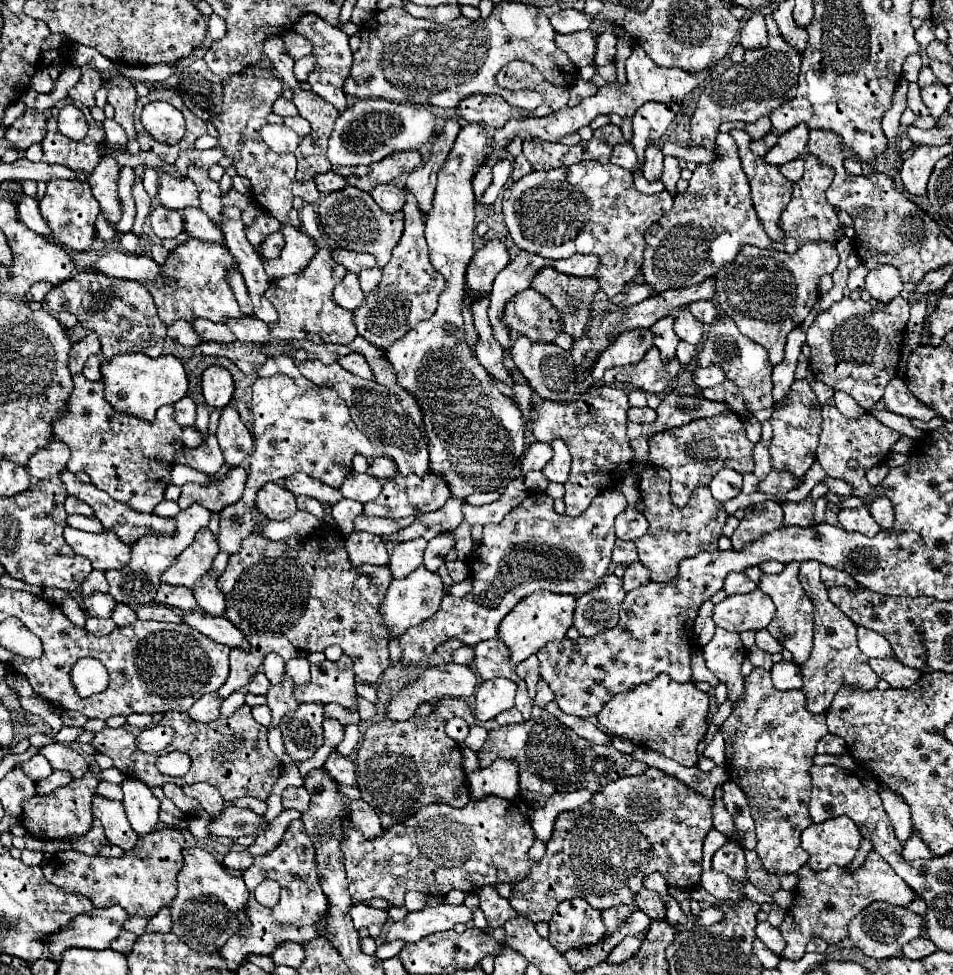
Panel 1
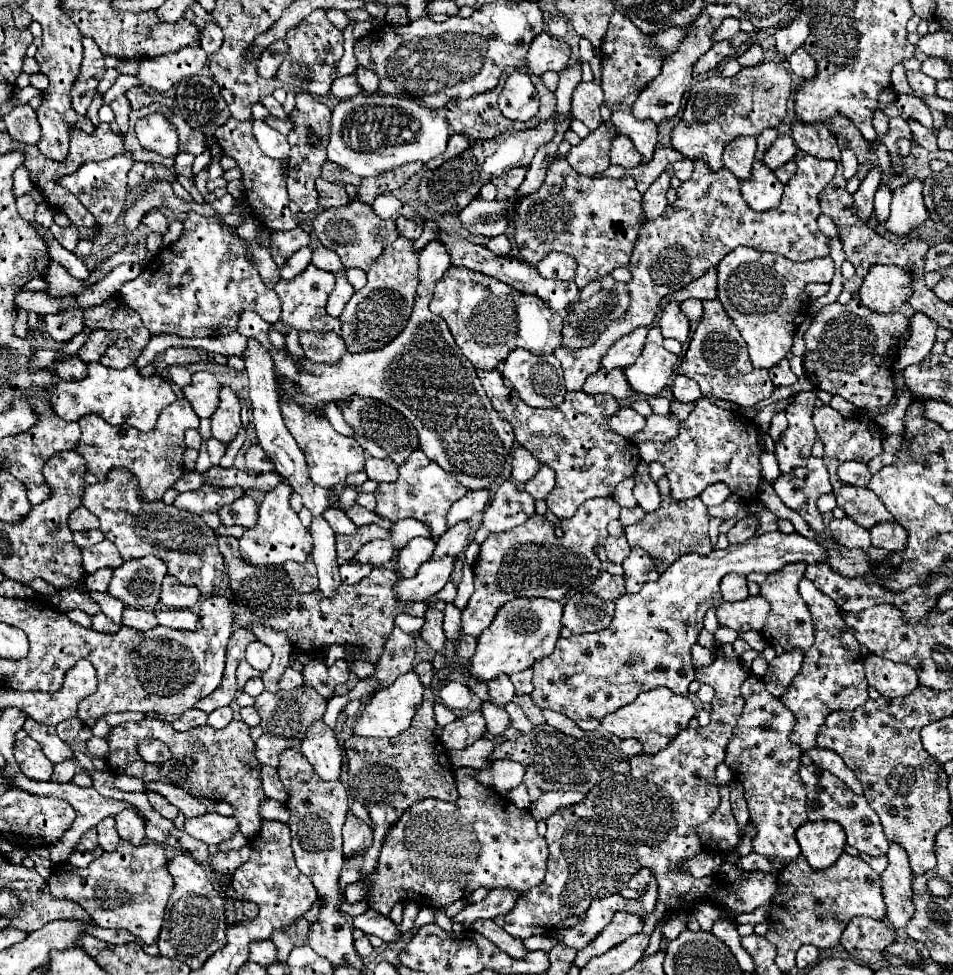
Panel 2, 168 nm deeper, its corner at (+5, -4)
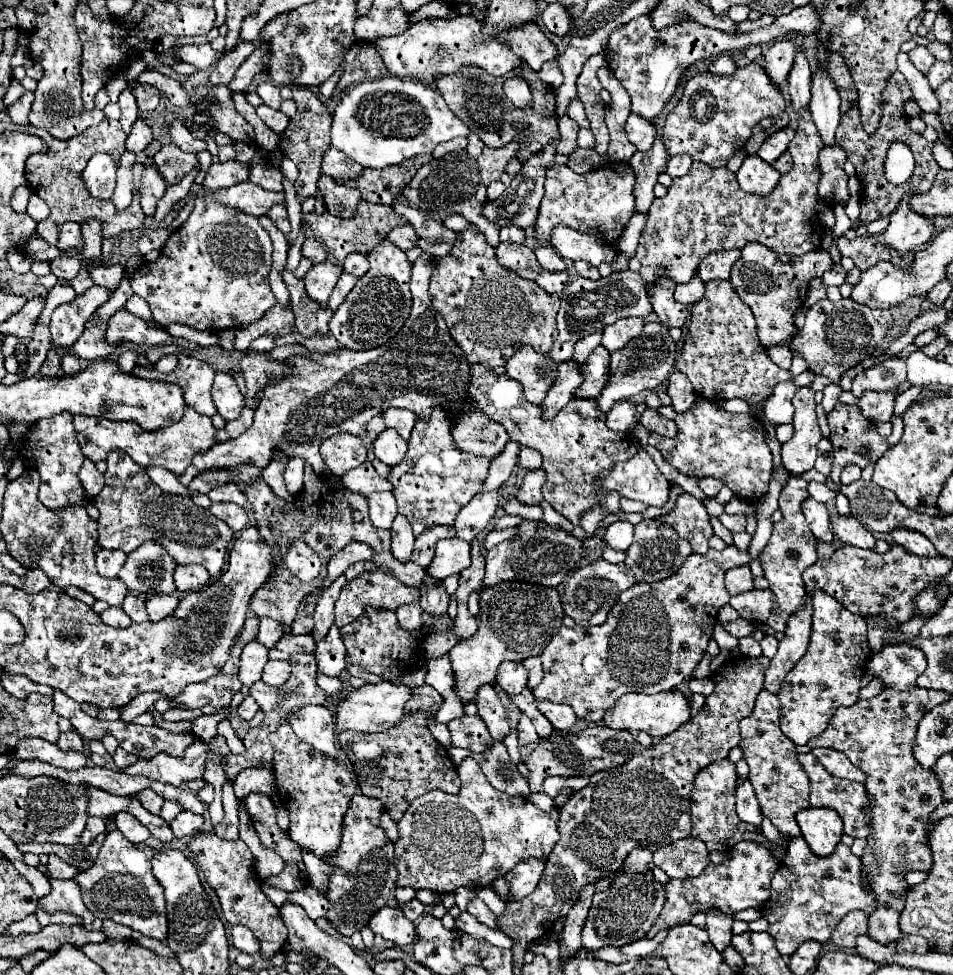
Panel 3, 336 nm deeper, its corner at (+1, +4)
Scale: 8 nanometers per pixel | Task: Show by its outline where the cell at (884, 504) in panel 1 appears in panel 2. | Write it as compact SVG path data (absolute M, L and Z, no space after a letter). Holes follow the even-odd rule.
M877 524L871 528L871 542L875 548L903 552L907 546L907 530L901 524Z

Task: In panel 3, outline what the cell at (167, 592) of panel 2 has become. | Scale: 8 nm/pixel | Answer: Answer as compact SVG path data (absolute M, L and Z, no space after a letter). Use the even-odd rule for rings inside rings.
M197 564L177 566L173 572L173 580L179 592L197 592L209 582L209 572Z

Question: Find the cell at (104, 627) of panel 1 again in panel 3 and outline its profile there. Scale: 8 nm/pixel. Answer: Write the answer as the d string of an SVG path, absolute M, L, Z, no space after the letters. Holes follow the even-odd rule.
M107 608L105 612L101 612L101 620L113 628L131 626L131 618L121 608Z

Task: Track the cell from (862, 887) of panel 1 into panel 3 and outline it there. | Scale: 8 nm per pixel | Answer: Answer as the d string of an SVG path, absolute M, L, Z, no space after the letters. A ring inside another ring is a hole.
M799 836L789 842L787 854L781 860L779 870L771 880L771 898L761 906L761 916L769 920L769 934L775 938L775 946L781 956L791 956L805 940L827 942L833 928L851 910L863 910L873 914L877 898L871 884L865 880L867 872L849 846L839 844L827 858L815 856L807 842Z

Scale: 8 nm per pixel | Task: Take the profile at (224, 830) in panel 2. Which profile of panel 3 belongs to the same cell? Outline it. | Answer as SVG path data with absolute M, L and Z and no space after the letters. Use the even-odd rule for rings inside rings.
M183 810L169 826L171 826L171 830L173 830L173 834L175 834L177 838L183 838L183 836L191 836L191 834L195 834L197 830L201 830L203 820L205 820L203 816L193 814L193 812L189 812L189 810Z

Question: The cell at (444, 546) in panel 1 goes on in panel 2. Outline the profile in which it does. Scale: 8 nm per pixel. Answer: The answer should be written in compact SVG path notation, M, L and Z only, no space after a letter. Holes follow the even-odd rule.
M469 520L457 522L453 528L449 528L437 540L437 548L433 552L433 558L435 556L445 556L445 554L451 554L451 556L461 554L465 550L465 546L469 544L469 538L471 538L471 524L469 524Z

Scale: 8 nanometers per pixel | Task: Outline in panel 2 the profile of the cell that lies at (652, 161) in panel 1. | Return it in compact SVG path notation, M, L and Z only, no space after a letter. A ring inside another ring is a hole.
M615 10L609 22L609 30L599 46L599 58L603 64L601 74L601 86L605 92L605 104L611 108L613 116L611 122L617 126L617 132L623 136L629 136L635 148L641 152L643 162L649 162L653 158L653 150L657 144L657 124L653 120L637 120L631 112L637 96L647 88L647 84L657 78L657 72L661 72L665 52L653 44L653 38L643 34L633 22L625 16L625 12Z

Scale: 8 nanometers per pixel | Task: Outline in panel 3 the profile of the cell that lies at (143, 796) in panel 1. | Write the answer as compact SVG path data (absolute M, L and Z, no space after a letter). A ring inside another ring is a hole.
M119 812L115 816L115 822L117 828L123 832L123 836L133 844L143 844L151 836L149 830L135 816L129 816L129 812Z

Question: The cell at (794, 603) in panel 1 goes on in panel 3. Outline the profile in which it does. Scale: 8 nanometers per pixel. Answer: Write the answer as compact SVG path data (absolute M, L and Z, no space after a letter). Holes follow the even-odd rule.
M789 478L787 484L781 490L781 498L779 498L779 510L783 512L783 520L779 524L773 524L773 534L767 542L767 546L763 548L763 552L759 554L759 562L763 566L765 578L769 580L769 588L773 590L773 594L777 596L775 606L771 610L771 616L767 618L767 626L771 626L775 632L783 632L787 618L805 608L807 604L807 590L803 584L803 570L807 566L811 566L813 562L817 562L817 554L815 554L815 538L811 538L811 528L801 512L801 502L807 498L807 482L801 478Z

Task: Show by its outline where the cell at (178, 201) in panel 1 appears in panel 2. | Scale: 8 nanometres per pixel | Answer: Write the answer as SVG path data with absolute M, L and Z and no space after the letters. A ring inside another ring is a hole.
M189 212L189 216L185 218L181 238L175 244L159 250L135 280L123 284L121 300L141 316L149 332L167 332L183 338L231 334L233 330L237 330L239 316L245 310L257 312L269 324L275 324L281 318L281 302L277 300L277 294L261 282L261 276L251 262L249 242L241 242L235 228L221 226L217 224L217 220L197 216L195 212Z

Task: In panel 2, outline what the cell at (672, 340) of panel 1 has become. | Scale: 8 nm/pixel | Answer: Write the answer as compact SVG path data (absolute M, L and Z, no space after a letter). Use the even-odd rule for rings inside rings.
M657 326L649 328L647 342L637 362L625 368L625 378L635 394L657 396L673 376L677 356L663 348L663 336Z

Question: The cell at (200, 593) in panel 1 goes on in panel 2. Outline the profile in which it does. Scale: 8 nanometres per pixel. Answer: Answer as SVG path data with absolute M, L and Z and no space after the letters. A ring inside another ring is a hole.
M111 468L107 484L99 482L95 486L87 486L83 506L101 520L105 540L117 546L123 560L157 556L167 564L167 572L181 580L181 584L193 584L203 594L213 594L219 588L225 566L223 554L217 548L215 530L209 528L199 514L167 506L163 500L141 500L139 482L129 470Z

